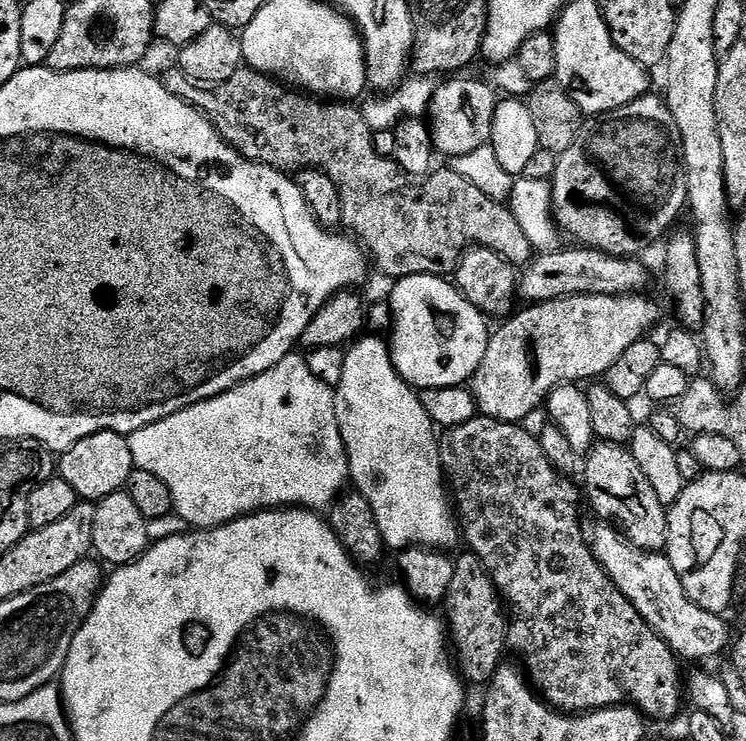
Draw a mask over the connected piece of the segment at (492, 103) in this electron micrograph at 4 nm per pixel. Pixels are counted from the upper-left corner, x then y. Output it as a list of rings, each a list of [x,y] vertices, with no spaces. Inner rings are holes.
[[[448,78],[445,84],[436,84],[436,93],[428,105],[426,113],[430,121],[432,146],[437,153],[447,158],[468,156],[472,151],[489,143],[491,124],[498,103],[498,92],[491,83],[483,84],[480,80],[460,80],[464,78]]]

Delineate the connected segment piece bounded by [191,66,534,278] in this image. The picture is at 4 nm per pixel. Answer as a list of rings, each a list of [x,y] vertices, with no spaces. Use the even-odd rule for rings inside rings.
[[[247,66],[239,68],[222,85],[196,86],[193,89],[191,99],[200,100],[196,101],[200,111],[215,124],[216,131],[247,160],[279,168],[281,172],[289,174],[305,168],[318,168],[334,181],[340,191],[343,227],[348,227],[345,229],[363,245],[367,255],[374,258],[375,271],[377,268],[391,278],[418,274],[447,277],[455,273],[462,253],[473,245],[497,252],[513,266],[527,264],[534,255],[532,243],[526,238],[522,226],[518,226],[518,218],[514,218],[511,207],[487,197],[470,182],[470,178],[456,173],[450,166],[444,166],[441,172],[436,170],[424,176],[424,185],[410,182],[409,175],[399,165],[375,152],[375,146],[372,145],[373,129],[365,122],[363,111],[359,107],[352,108],[356,106],[351,103],[321,102],[316,98],[299,100],[291,87]]]

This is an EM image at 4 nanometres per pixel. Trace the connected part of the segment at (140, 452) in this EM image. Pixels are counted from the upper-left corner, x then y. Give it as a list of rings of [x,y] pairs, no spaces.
[[[299,354],[282,358],[270,370],[243,380],[228,392],[139,428],[127,441],[135,467],[166,482],[175,515],[196,530],[217,528],[240,516],[285,506],[324,510],[335,504],[350,480],[348,449],[338,430],[333,389],[310,374],[307,359]]]

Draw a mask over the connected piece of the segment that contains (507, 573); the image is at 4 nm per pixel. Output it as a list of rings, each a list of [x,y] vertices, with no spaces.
[[[479,414],[470,422],[451,429],[445,436],[448,437],[440,440],[440,464],[444,468],[447,483],[450,485],[450,496],[454,501],[455,511],[458,513],[458,527],[462,533],[463,543],[467,551],[473,552],[482,562],[484,569],[491,574],[492,581],[496,584],[496,591],[500,593],[503,603],[510,609],[508,648],[524,656],[522,664],[533,689],[551,707],[565,714],[583,714],[598,708],[615,708],[629,704],[631,707],[640,709],[645,717],[652,719],[653,716],[656,720],[670,719],[681,708],[682,698],[684,702],[684,676],[680,674],[679,657],[640,616],[638,610],[608,576],[607,570],[596,560],[592,545],[586,539],[585,530],[583,532],[580,529],[580,512],[576,509],[576,503],[582,500],[581,493],[580,496],[576,493],[576,488],[568,481],[567,475],[557,471],[553,461],[549,460],[543,444],[520,424],[503,424],[501,420],[491,420],[489,416]]]

